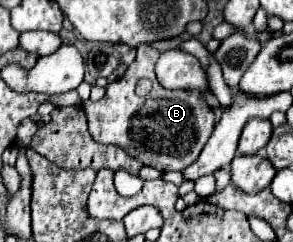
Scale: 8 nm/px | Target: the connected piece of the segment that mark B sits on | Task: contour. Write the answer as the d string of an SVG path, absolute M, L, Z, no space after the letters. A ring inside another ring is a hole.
M140 44L134 64L128 66L124 76L108 84L102 100L86 100L84 112L88 116L90 136L100 144L114 144L126 150L132 158L140 160L144 166L152 166L160 172L184 170L204 148L206 140L214 130L214 112L198 92L188 90L166 90L158 84L154 66L158 60L158 50L150 44ZM140 78L152 80L152 92L144 98L134 94L136 82Z

